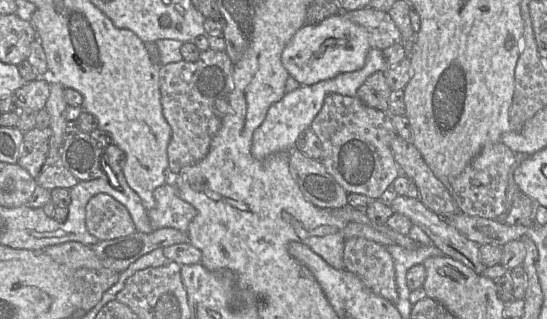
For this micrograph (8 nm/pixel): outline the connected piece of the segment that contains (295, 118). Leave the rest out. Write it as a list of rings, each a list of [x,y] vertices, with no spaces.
[[[371,48],[367,54],[365,65],[361,69],[341,73],[332,79],[323,80],[312,85],[301,85],[299,88],[286,93],[281,100],[269,107],[264,121],[254,131],[251,147],[253,157],[263,160],[278,152],[291,151],[295,148],[295,142],[299,135],[310,127],[328,94],[337,93],[354,97],[357,95],[358,88],[372,73],[377,71],[385,72],[388,68],[383,51]]]

